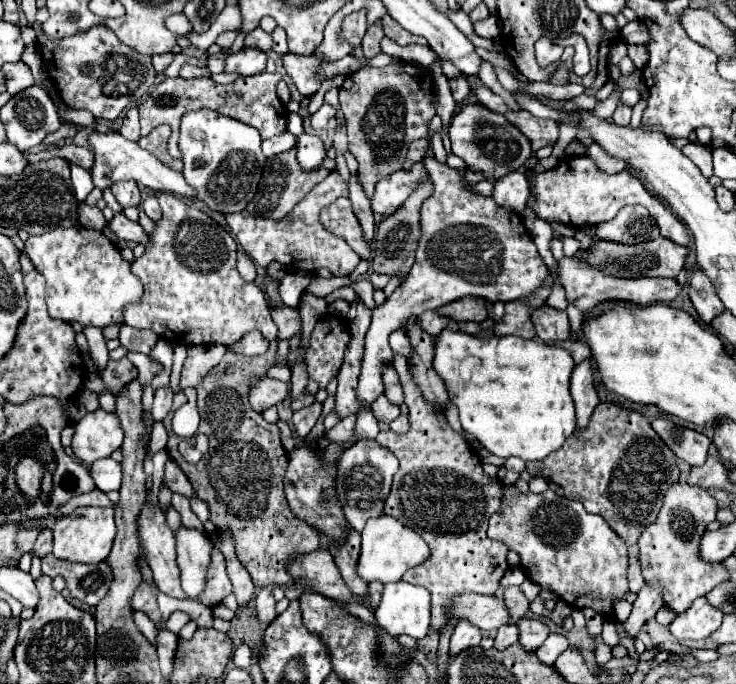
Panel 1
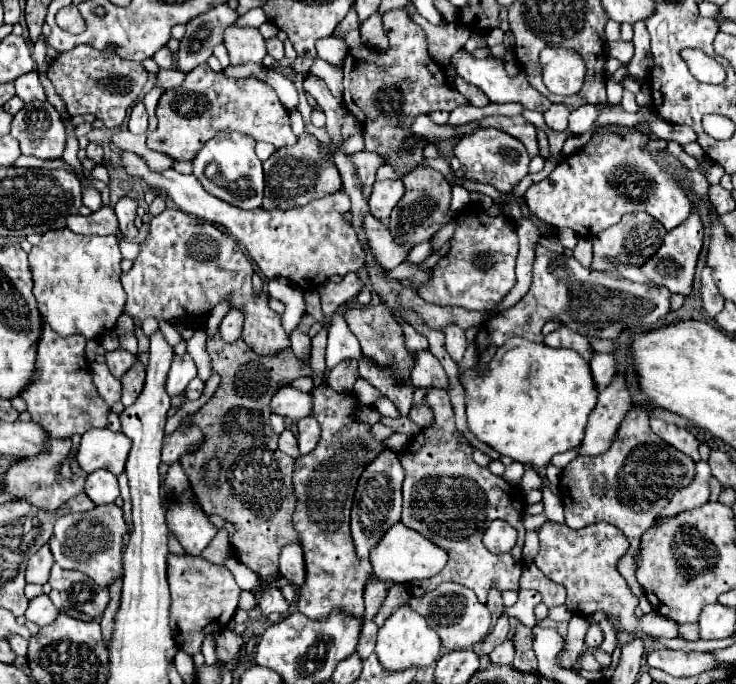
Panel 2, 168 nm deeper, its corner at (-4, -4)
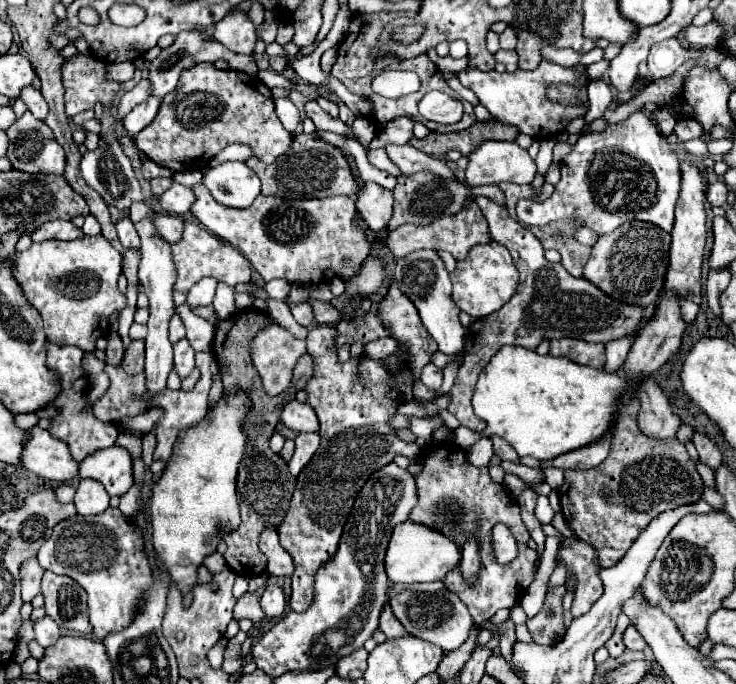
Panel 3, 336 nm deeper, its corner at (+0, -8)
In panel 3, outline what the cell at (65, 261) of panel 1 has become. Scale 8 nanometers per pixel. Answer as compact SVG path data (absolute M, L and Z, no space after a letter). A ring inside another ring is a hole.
M103 234L71 242L45 240L15 256L15 278L31 306L39 310L49 342L73 344L83 352L93 352L95 340L109 336L109 318L127 306L125 296L117 288L121 260L121 254Z

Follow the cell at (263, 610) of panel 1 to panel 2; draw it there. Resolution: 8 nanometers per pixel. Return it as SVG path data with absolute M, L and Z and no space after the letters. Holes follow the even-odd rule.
M277 584L273 586L267 586L263 592L261 592L261 598L259 598L259 608L265 616L273 614L273 612L279 612L279 614L285 614L289 610L289 602L283 598L281 590L277 588Z

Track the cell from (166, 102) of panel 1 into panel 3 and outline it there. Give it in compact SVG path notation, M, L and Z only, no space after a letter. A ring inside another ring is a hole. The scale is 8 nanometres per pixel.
M201 62L181 74L173 92L163 96L155 120L135 136L135 144L149 160L173 170L203 170L213 156L227 144L247 144L263 162L273 162L285 154L293 136L283 128L275 114L271 90L257 78L235 70L217 70L213 64Z

